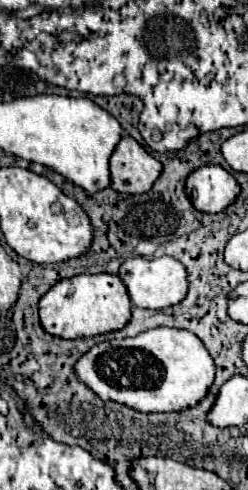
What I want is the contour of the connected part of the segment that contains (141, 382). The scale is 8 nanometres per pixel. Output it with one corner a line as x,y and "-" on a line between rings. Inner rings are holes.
152,328
134,338
122,338
122,340
112,340
112,342
102,342
102,344
92,346
76,362
78,378
88,388
92,388
102,400
114,400
114,402
126,404
138,412
180,412
180,410
196,406
200,400
204,400
214,382
216,364
214,364
212,356
208,354
206,346
202,344
202,340
188,330

